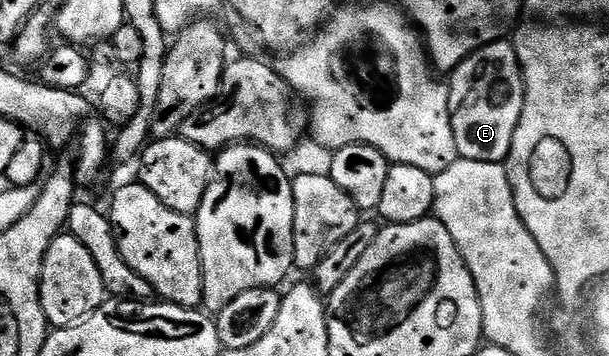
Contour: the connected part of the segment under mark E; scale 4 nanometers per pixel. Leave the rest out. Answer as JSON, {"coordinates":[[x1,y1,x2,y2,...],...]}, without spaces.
{"coordinates":[[503,38,491,44,482,44,460,62,448,76,450,90,450,117,452,118,452,134,456,138,456,150,464,160,476,162,492,162,500,164,506,161,512,150,512,134,516,134,516,126,520,122,520,114,524,110,524,82,522,67,513,43]]}

